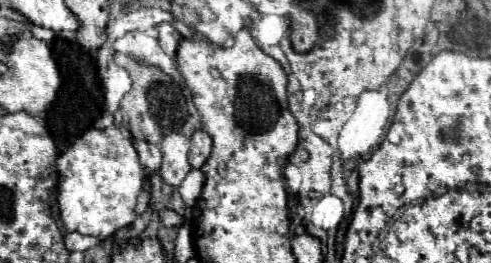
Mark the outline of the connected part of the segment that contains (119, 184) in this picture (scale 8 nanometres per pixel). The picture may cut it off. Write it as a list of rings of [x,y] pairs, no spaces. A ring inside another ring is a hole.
[[[113,124],[103,130],[91,128],[79,136],[57,158],[55,176],[61,176],[53,192],[59,202],[59,216],[65,230],[105,240],[135,222],[137,196],[149,174],[139,164],[131,138]]]

